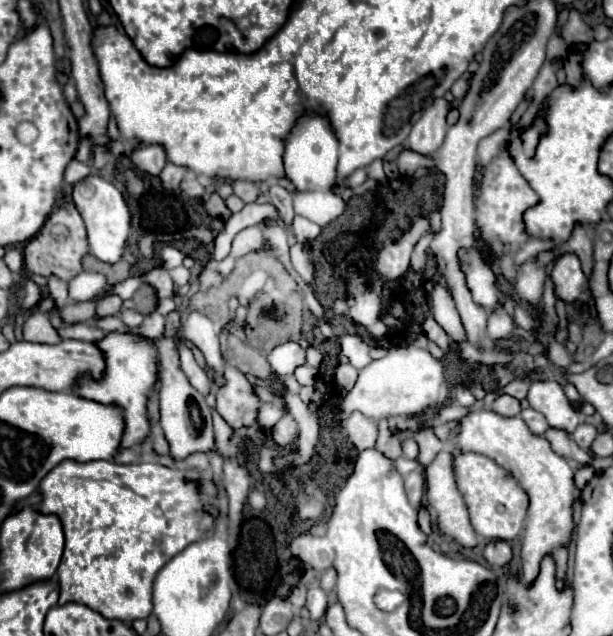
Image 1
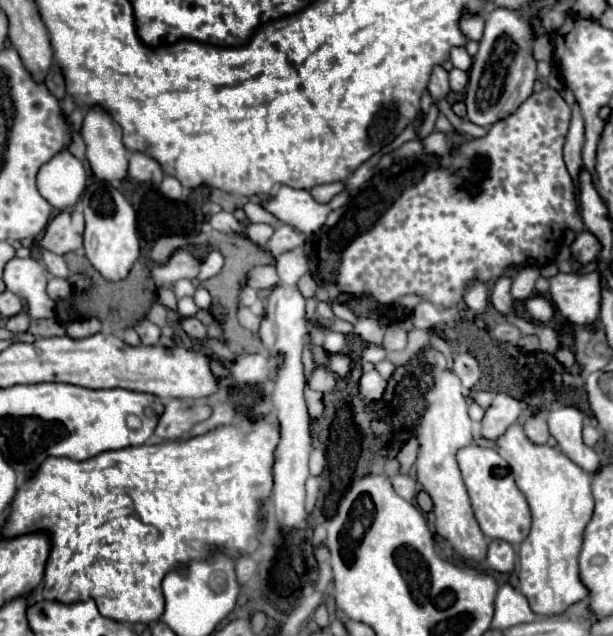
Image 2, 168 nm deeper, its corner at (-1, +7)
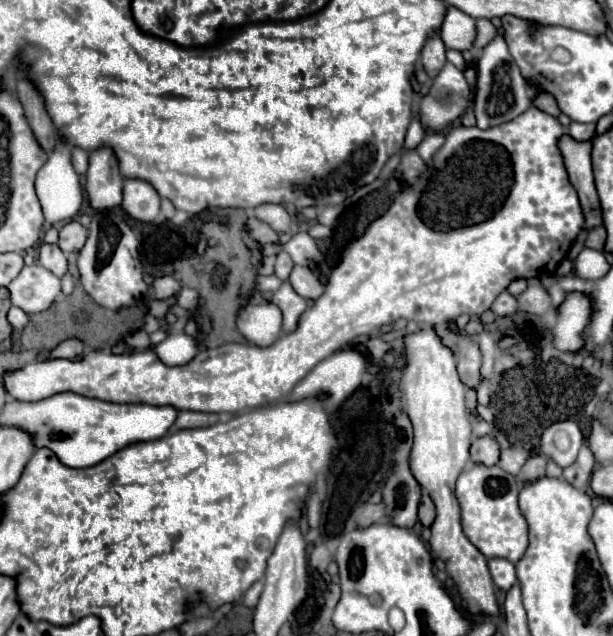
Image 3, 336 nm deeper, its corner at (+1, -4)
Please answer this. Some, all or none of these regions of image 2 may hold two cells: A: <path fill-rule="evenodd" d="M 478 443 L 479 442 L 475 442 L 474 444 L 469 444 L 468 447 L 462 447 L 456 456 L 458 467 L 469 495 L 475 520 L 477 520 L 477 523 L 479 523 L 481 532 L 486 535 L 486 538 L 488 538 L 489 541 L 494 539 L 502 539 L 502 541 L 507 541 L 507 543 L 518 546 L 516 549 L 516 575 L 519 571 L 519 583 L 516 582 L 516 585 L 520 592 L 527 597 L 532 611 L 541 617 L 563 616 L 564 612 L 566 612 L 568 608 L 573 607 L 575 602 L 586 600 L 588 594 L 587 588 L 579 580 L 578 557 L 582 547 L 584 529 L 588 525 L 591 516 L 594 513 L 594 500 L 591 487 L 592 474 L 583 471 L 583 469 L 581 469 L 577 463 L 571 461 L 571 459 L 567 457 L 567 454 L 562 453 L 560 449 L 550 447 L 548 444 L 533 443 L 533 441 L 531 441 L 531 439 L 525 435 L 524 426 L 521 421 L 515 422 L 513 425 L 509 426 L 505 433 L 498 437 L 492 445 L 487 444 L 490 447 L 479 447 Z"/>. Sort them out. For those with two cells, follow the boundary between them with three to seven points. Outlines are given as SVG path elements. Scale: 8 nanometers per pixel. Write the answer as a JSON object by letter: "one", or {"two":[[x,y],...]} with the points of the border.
{"A":{"two":[[492,444],[508,465],[514,483],[526,498],[529,507],[530,526],[518,545]]}}

